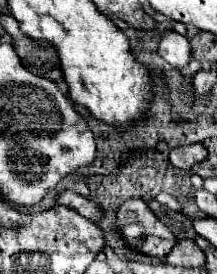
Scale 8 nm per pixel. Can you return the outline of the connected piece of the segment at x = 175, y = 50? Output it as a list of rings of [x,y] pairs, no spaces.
[[[168,29],[158,41],[158,55],[174,67],[184,67],[190,61],[190,43],[184,35]]]

